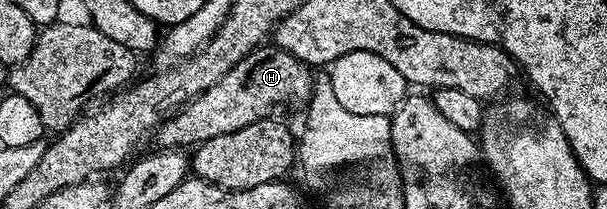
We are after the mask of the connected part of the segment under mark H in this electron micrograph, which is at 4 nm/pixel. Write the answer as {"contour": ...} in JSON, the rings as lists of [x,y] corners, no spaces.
{"contour":[[[273,43],[259,45],[224,79],[220,79],[208,91],[196,95],[188,104],[183,105],[181,109],[170,114],[156,130],[158,145],[163,149],[184,149],[189,150],[191,147],[203,145],[208,139],[216,139],[216,135],[228,135],[232,131],[240,131],[240,127],[248,127],[248,123],[262,121],[266,117],[274,117],[277,114],[278,105],[302,105],[309,106],[310,97],[314,94],[315,74],[312,75],[311,66],[305,65],[300,59],[288,55],[288,51],[279,49]]]}

